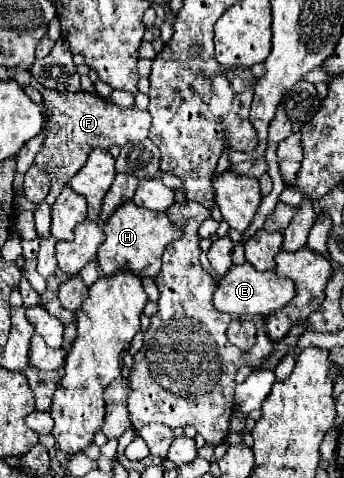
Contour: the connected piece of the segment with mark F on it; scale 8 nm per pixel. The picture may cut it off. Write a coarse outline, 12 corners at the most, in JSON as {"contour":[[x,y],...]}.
{"contour":[[33,86],[53,116],[35,164],[51,192],[35,212],[49,238],[55,196],[93,148],[149,136],[147,110]]}

